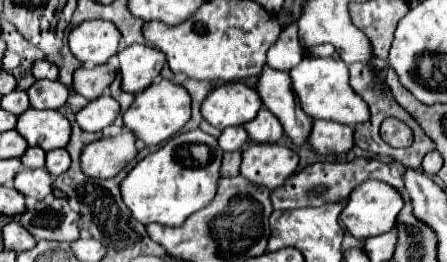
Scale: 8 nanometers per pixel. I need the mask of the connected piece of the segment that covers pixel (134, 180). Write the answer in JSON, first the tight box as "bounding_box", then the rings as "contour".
{"bounding_box":[120,129,224,227],"contour":[[[202,129],[178,133],[156,153],[144,157],[128,173],[120,185],[122,199],[132,215],[144,225],[160,223],[168,227],[180,227],[192,213],[204,209],[204,205],[210,205],[212,197],[216,197],[222,153],[224,151],[220,149],[218,139]]]}

